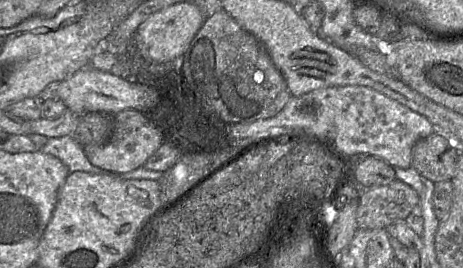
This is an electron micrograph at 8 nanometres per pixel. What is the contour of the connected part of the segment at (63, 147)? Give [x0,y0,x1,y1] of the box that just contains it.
[40,135,111,174]

